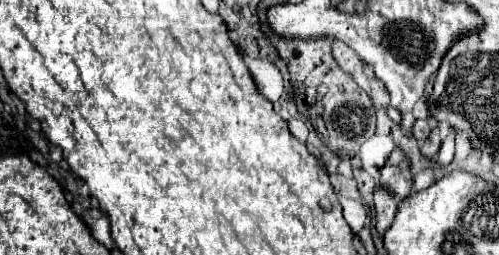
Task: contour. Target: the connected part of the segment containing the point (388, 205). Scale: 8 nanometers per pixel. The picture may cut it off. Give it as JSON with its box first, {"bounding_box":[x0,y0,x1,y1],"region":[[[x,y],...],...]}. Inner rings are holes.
{"bounding_box":[374,186,398,236],"region":[[[376,186],[374,188],[374,210],[376,210],[376,232],[384,236],[386,230],[394,222],[398,204],[394,202],[394,198],[390,198],[390,194],[386,194],[386,190]]]}

